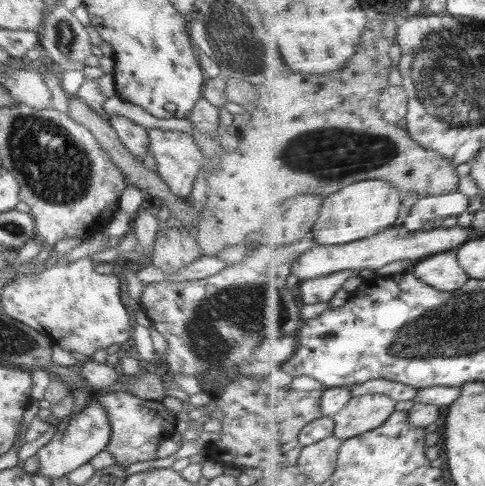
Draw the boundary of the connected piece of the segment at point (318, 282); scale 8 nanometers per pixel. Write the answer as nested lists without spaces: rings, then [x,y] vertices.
[[[343,270],[337,271],[332,275],[323,275],[319,278],[309,279],[297,282],[296,286],[300,297],[306,304],[319,304],[319,302],[329,302],[335,298],[335,294],[343,288],[343,284],[349,278],[355,278],[359,275],[360,270]]]

